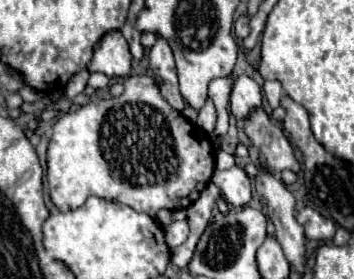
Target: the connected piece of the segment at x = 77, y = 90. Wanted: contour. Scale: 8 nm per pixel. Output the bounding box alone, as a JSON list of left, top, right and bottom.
[65,69,89,99]

